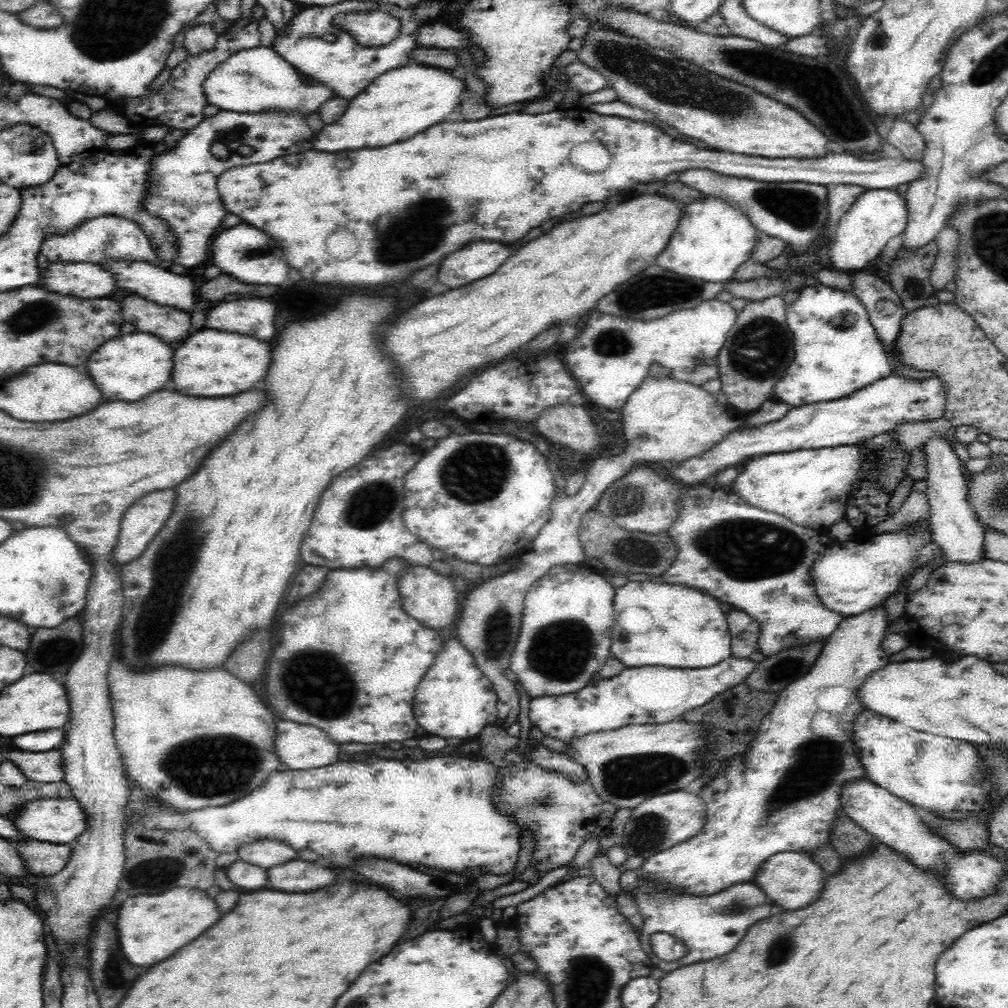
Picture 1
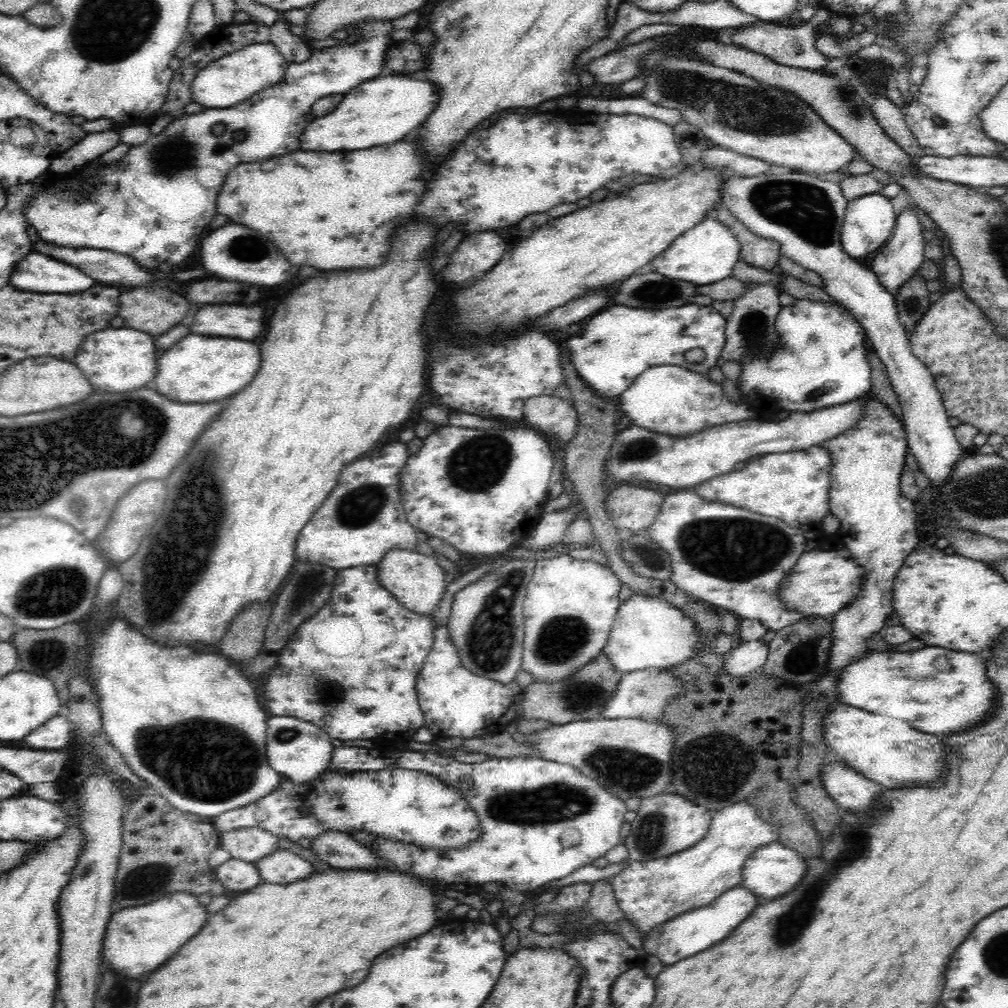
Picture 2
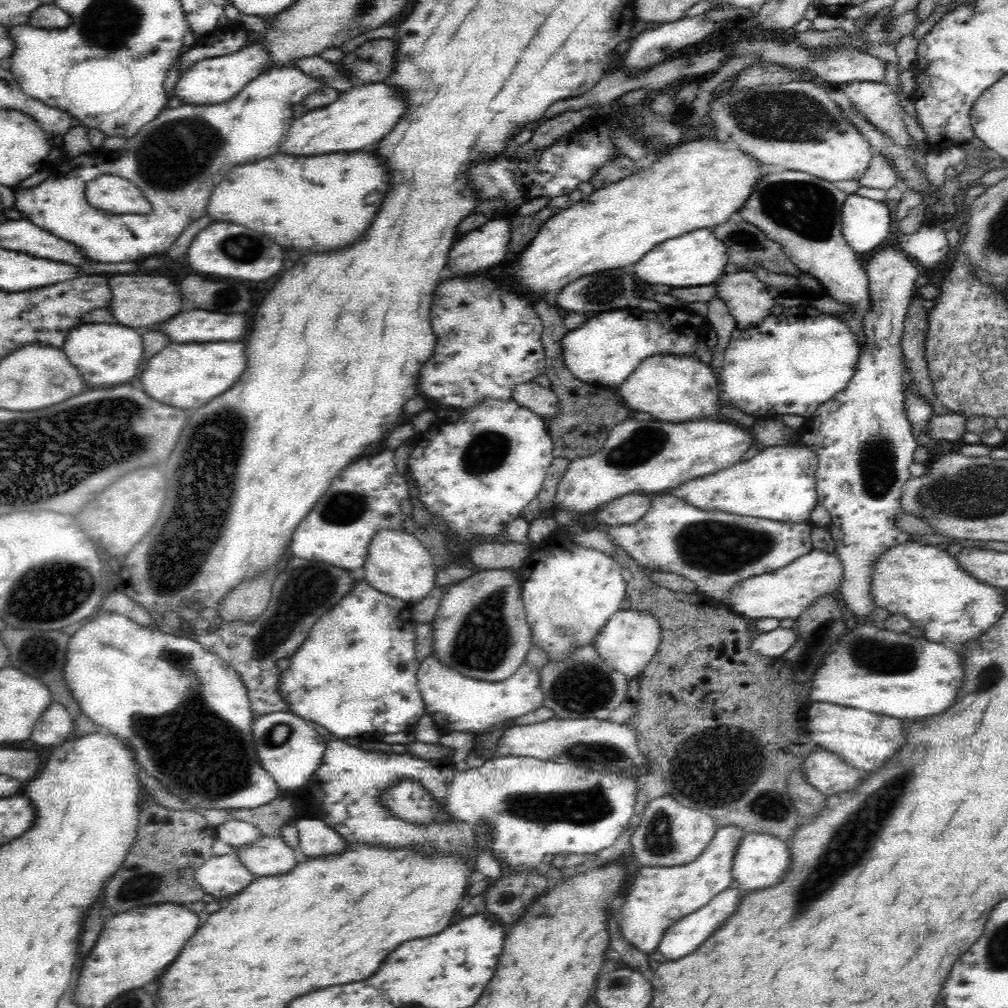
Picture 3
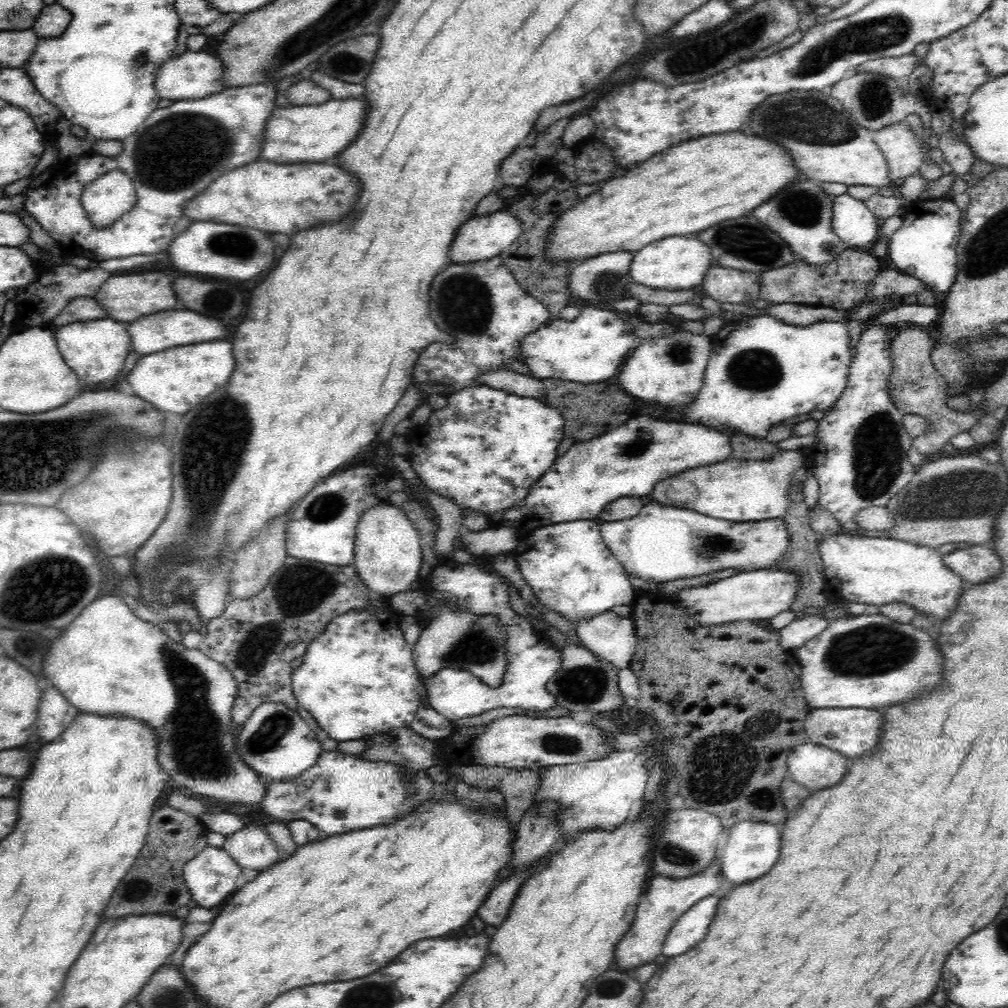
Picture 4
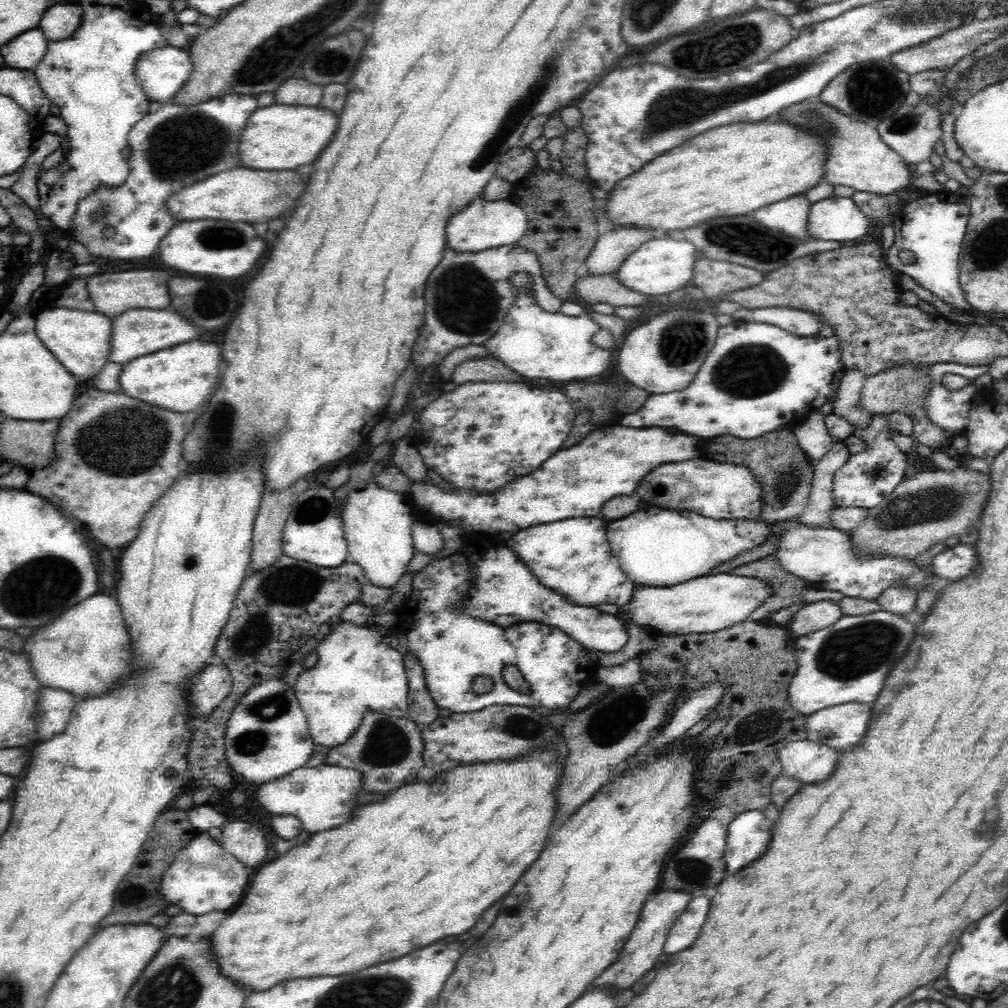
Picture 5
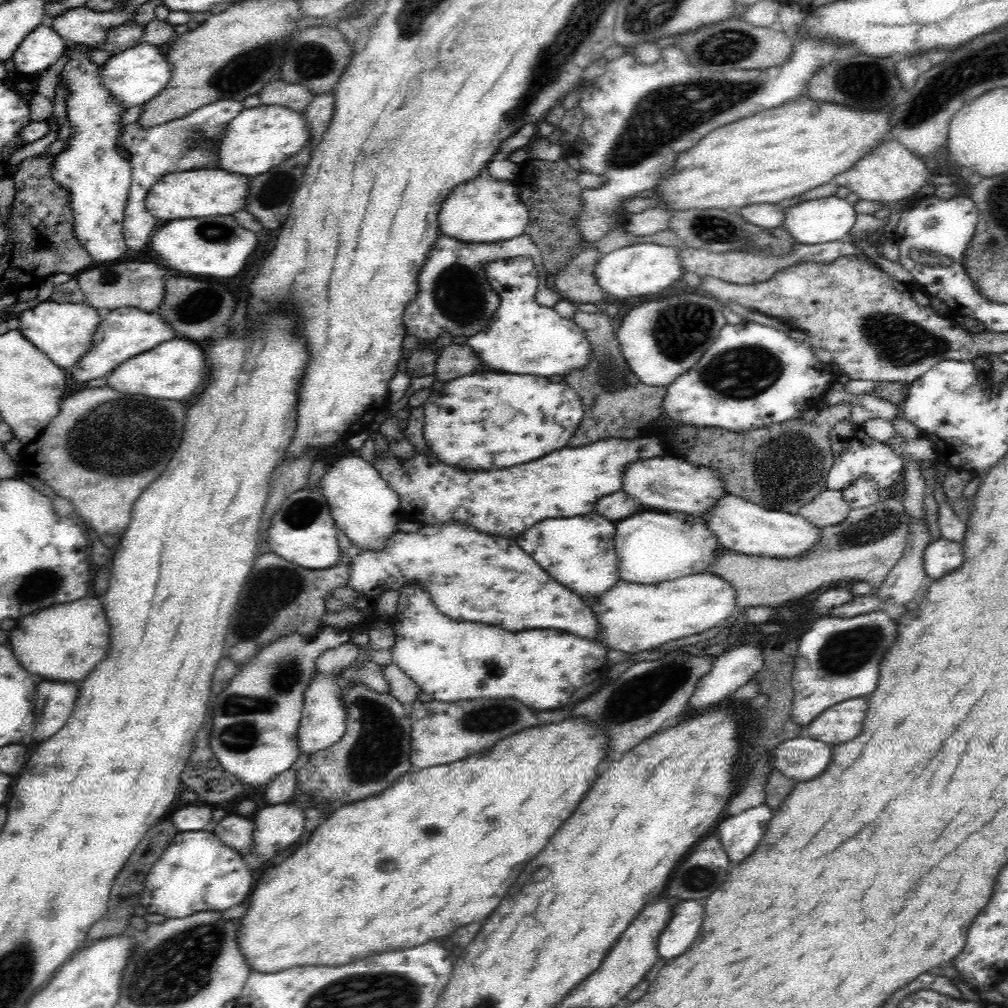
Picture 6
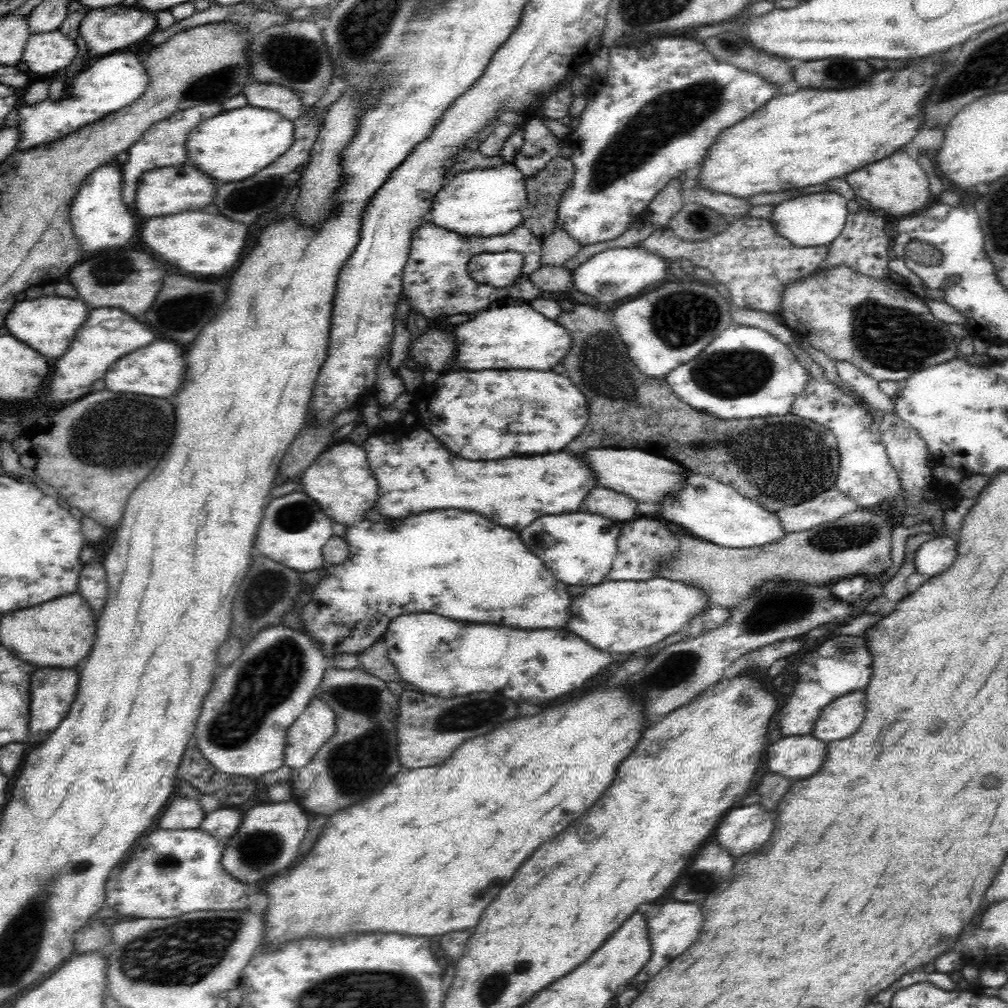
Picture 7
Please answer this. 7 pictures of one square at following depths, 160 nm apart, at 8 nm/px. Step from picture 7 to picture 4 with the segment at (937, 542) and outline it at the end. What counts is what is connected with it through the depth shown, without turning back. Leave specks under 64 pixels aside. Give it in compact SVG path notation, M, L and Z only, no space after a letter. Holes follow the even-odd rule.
M969 545L964 550L955 549L943 556L944 564L954 573L972 584L988 582L1000 574L1002 562L988 546Z

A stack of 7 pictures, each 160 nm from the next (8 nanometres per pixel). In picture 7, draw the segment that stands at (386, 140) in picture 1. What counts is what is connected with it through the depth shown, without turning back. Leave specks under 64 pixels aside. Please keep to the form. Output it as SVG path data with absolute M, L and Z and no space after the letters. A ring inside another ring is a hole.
M244 106L228 110L216 118L204 120L188 136L188 158L204 174L222 180L238 182L250 178L258 170L276 162L294 144L294 124L274 110Z

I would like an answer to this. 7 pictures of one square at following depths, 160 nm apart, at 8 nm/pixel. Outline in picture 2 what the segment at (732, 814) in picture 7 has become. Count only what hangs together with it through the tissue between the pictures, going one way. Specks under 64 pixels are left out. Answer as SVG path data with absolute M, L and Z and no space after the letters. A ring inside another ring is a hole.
M776 841L756 849L756 852L748 858L744 863L741 885L748 890L751 890L759 898L766 898L766 900L774 900L780 898L788 892L792 892L800 880L806 874L806 864L804 864L798 852L784 846L782 843Z

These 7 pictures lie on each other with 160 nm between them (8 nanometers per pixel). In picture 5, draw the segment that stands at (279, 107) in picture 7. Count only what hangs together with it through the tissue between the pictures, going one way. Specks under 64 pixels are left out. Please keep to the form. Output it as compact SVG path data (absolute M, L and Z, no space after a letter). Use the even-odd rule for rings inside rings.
M301 75L286 80L275 90L275 102L284 105L319 106L325 85L314 84Z

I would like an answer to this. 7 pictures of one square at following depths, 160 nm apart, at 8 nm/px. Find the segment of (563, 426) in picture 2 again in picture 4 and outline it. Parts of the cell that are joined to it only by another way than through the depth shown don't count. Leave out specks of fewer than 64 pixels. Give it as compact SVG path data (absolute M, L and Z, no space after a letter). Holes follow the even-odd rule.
M512 369L490 371L482 375L479 382L496 390L504 390L508 394L516 394L519 397L533 398L538 401L544 401L544 394L546 394L546 388L541 379L518 374Z

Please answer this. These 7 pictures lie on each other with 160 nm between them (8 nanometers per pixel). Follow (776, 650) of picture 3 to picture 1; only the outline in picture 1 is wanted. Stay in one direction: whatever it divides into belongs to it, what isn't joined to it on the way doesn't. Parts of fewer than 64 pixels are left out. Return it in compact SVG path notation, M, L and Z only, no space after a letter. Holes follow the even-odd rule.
M730 657L716 666L703 669L627 667L612 678L594 680L572 694L531 698L528 716L531 726L542 731L544 736L568 744L584 735L625 726L661 725L680 720L688 710L700 708L725 690L741 686L754 667L752 660Z

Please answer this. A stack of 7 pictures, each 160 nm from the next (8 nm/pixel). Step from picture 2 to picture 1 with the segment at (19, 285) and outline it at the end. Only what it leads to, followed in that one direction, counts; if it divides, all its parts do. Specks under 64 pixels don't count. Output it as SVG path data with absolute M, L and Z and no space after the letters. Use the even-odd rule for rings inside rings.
M50 264L46 274L40 274L39 284L55 294L78 298L106 298L116 292L114 274L96 264Z

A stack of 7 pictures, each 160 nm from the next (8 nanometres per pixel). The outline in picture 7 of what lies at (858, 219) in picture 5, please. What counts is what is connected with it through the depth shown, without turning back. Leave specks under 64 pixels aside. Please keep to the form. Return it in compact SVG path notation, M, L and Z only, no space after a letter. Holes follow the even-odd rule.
M834 191L806 194L777 205L769 219L774 230L780 236L787 238L794 246L831 245L847 224L849 215L847 203L842 195Z

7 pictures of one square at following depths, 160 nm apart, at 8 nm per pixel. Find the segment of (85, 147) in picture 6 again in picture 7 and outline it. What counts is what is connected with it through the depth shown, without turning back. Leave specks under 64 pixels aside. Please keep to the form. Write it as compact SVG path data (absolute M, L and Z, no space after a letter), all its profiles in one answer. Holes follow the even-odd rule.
M121 160L99 166L96 170L92 170L82 182L69 208L73 233L82 252L96 252L100 248L126 246L132 240L136 228L134 228L134 218L130 216L128 207L123 203L123 187Z

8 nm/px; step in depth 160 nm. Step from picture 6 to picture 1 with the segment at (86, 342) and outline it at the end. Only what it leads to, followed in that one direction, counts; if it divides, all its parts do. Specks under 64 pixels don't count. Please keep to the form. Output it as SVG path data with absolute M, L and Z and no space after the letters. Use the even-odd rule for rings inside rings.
M138 332L120 335L116 340L105 342L100 350L96 350L96 354L91 354L88 374L106 398L134 402L156 390L162 390L170 382L174 368L172 352L174 350L154 334Z

